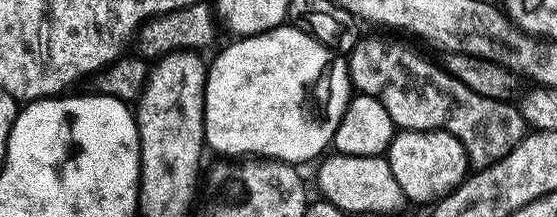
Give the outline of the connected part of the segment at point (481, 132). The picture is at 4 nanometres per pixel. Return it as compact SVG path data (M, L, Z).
M361 39L348 57L348 72L352 84L363 96L378 99L382 107L386 107L386 115L390 115L393 126L405 129L444 129L454 135L462 143L468 153L469 166L484 169L487 165L498 163L526 136L526 122L519 108L508 101L495 101L486 95L478 95L478 91L470 91L466 83L458 83L449 75L448 70L419 57L402 45L390 45L386 41L368 41Z

